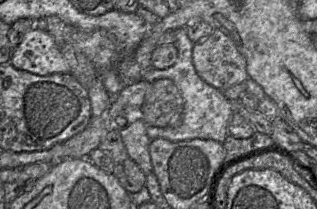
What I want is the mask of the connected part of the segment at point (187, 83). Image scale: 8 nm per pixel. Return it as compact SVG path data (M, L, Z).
M185 27L176 30L174 45L178 50L178 58L175 64L162 70L150 68L145 72L142 79L150 83L159 79L173 81L184 99L182 123L175 128L147 126L147 134L151 141L156 138L164 138L173 142L205 139L223 143L229 135L228 128L235 113L235 103L228 100L222 91L207 84L198 76L192 60L194 43L189 39Z

